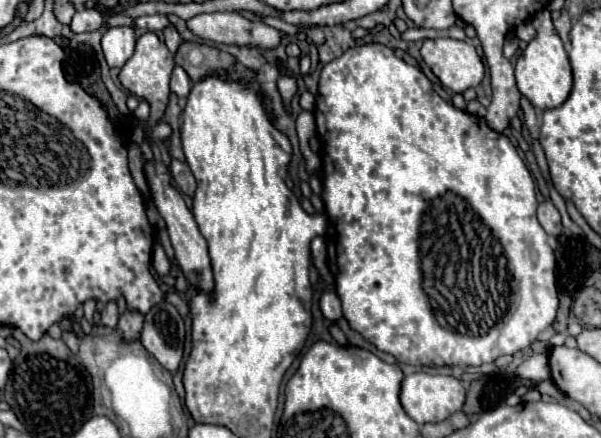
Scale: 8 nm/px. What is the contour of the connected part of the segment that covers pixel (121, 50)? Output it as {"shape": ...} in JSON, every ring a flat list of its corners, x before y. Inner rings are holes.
{"shape":[[117,26,117,28,109,28,103,38,101,38,101,48,105,54,105,60,109,64,109,68,117,66,121,68,135,50,135,34,131,26]]}

